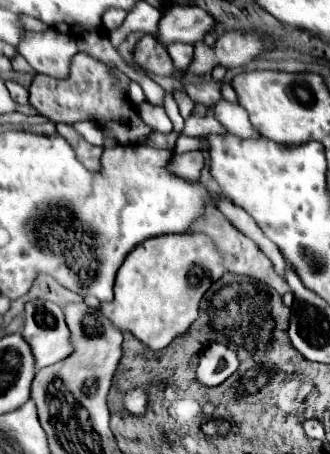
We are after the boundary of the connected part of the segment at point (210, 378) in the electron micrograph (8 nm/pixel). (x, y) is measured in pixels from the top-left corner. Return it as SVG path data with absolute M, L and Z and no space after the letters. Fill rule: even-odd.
M210 343L200 351L196 379L206 387L214 387L226 381L236 369L238 369L236 351L222 343Z

